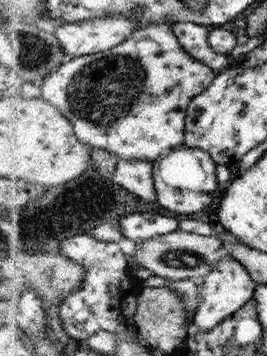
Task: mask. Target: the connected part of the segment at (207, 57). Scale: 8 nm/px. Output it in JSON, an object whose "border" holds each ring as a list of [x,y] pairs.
{"border":[[[195,22],[173,23],[172,26],[184,48],[205,64],[219,70],[235,63],[235,56],[222,54],[213,49],[209,41],[212,27]]]}

